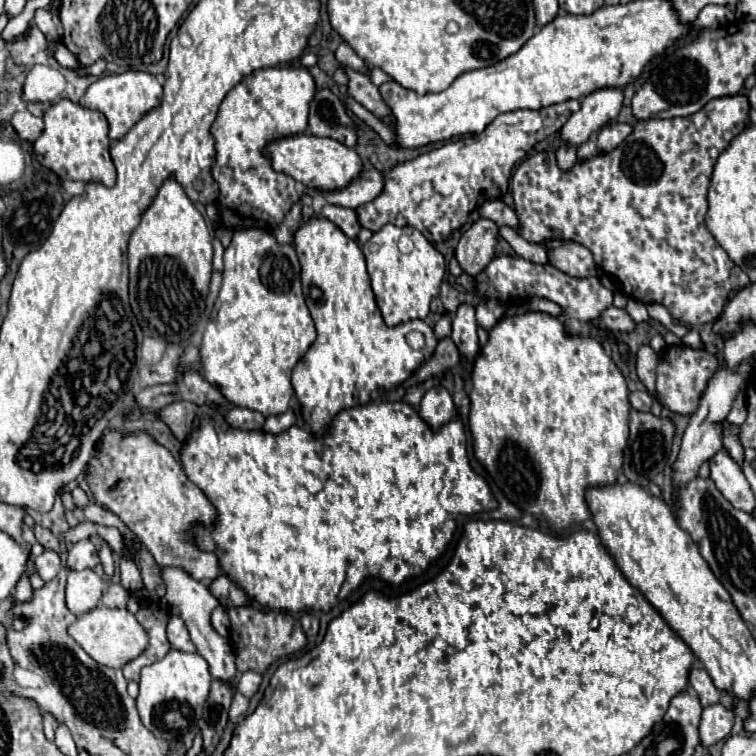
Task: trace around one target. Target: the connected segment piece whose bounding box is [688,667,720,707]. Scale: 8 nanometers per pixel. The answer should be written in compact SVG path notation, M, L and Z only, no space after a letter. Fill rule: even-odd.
M694 667L690 671L690 675L688 675L688 681L694 687L694 691L698 693L700 703L704 707L708 707L710 703L718 703L720 701L720 691L714 687L714 683L712 683L712 679L710 679L710 675L708 675L706 669Z

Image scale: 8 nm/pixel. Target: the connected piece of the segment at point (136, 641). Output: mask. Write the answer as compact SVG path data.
M96 607L76 619L76 623L70 627L70 635L96 663L116 669L124 667L128 661L138 657L148 645L146 629L136 621L136 617L128 609Z

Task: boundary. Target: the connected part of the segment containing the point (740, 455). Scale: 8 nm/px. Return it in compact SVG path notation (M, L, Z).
M722 421L722 447L742 467L742 463L744 463L744 447L740 443L740 427L738 425Z

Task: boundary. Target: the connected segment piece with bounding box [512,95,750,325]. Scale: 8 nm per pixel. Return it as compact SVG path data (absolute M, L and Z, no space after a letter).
M746 95L718 97L688 117L638 121L628 139L614 151L574 165L568 173L558 169L552 151L528 157L518 165L512 177L514 209L520 219L518 233L532 243L544 243L548 237L572 239L592 251L596 265L616 277L628 297L642 303L664 305L682 325L712 323L722 313L728 293L750 283L748 275L728 259L726 251L704 225L708 211L706 193L714 159L718 159L738 131L750 125L748 115L750 103Z

